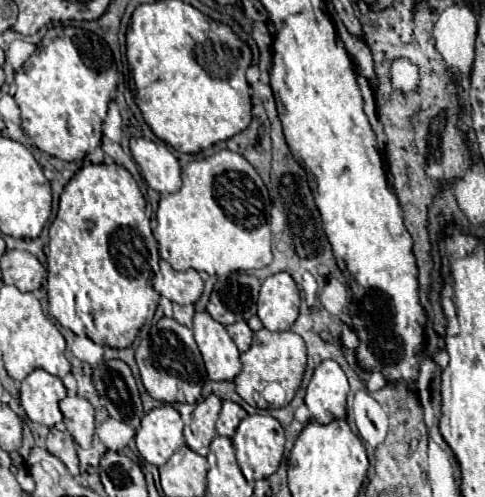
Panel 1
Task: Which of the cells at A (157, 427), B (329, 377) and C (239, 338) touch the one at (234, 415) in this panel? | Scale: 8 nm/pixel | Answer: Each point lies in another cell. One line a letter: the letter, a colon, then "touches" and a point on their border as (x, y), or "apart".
A: apart
B: apart
C: apart

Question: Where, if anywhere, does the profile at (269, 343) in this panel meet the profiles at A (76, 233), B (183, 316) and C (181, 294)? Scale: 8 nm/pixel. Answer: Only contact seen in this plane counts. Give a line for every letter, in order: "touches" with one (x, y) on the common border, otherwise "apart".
A: apart
B: apart
C: apart

